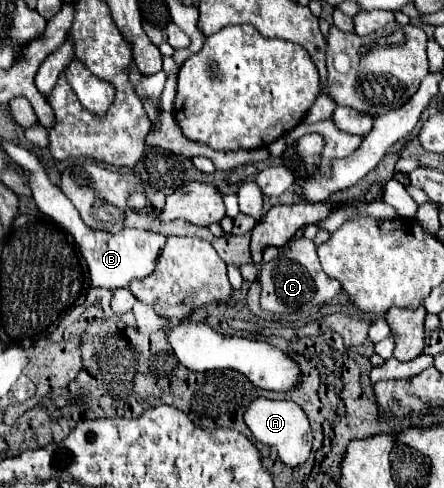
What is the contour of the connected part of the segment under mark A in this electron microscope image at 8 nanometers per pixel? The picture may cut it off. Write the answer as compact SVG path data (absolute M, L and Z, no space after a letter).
M256 398L244 410L244 422L258 442L276 448L278 458L284 464L294 468L294 466L300 466L308 460L310 448L312 448L312 428L310 428L306 414L302 412L302 408L296 402Z

